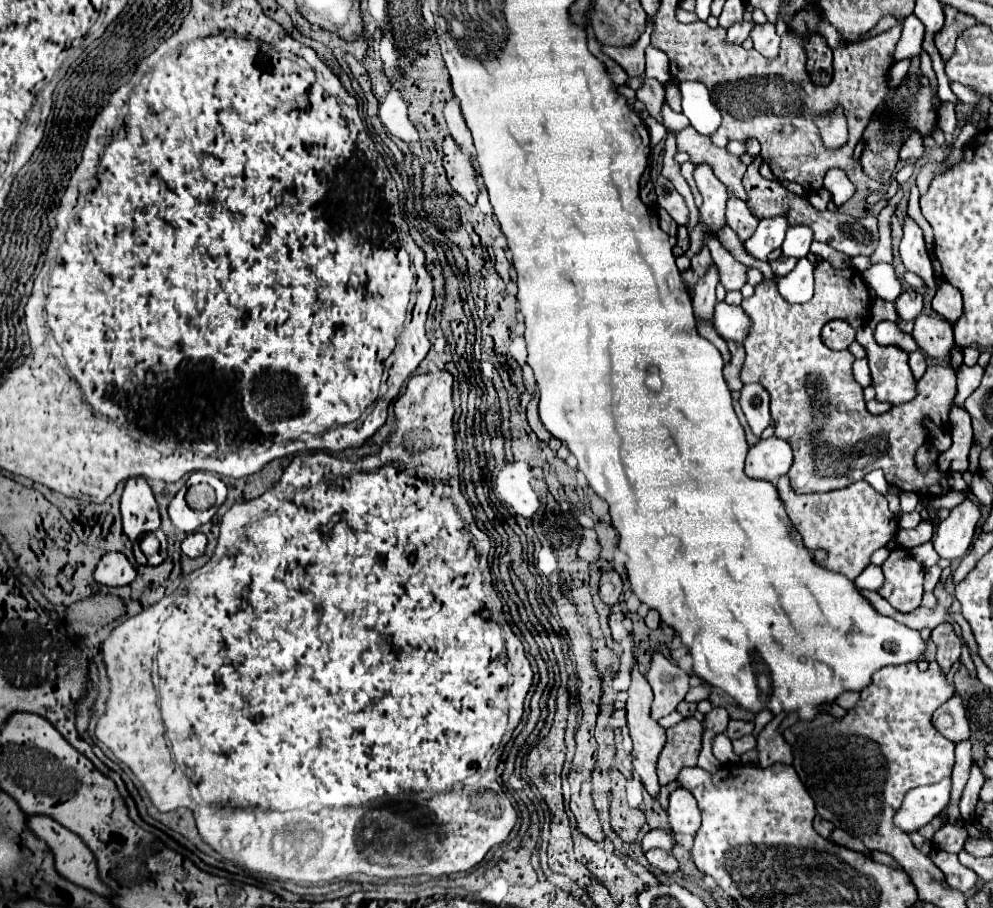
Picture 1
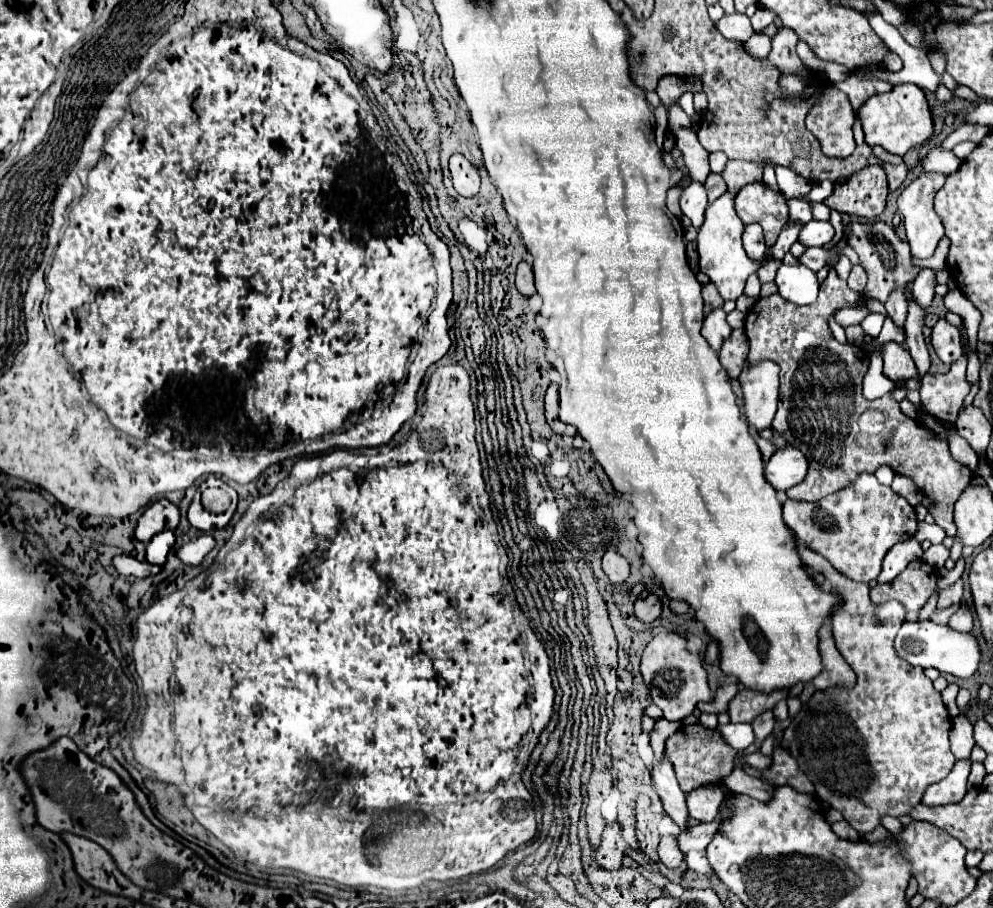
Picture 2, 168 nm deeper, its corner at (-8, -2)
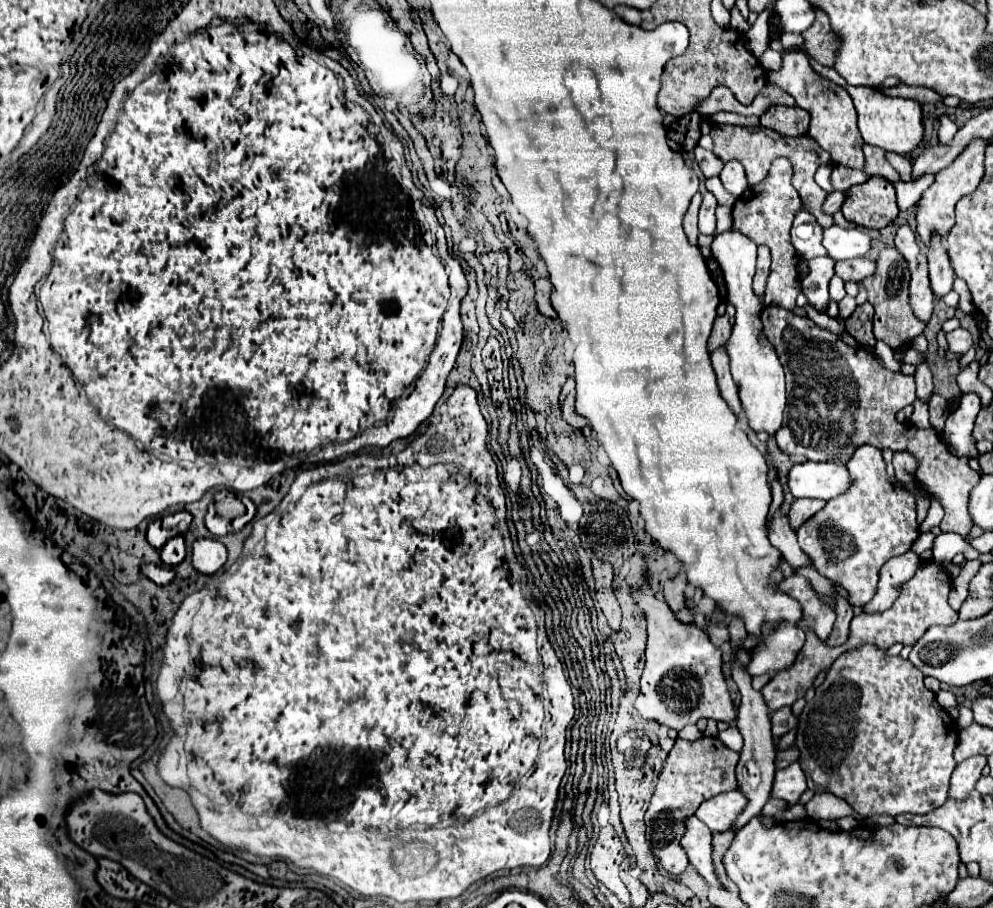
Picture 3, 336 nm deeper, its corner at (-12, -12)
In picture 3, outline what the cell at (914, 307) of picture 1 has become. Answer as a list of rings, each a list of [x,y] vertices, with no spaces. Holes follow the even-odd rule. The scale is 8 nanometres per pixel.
[[[940,236],[932,238],[932,244],[928,248],[928,266],[930,266],[930,286],[936,298],[942,298],[952,290],[954,282],[954,270],[950,266],[946,248],[942,244]]]

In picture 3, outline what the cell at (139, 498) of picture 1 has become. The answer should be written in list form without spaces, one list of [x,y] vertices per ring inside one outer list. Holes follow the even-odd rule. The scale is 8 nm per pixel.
[[[186,510],[174,512],[174,514],[166,514],[166,516],[158,518],[158,520],[152,520],[148,524],[148,532],[146,532],[148,544],[152,548],[160,550],[170,538],[186,534],[188,528],[190,528],[190,522],[192,522],[192,514],[186,512]]]

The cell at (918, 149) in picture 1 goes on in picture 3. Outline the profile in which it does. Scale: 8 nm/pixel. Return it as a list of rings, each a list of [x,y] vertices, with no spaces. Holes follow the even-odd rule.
[[[846,86],[848,94],[854,100],[856,112],[858,112],[858,128],[862,132],[862,138],[866,144],[878,146],[884,152],[896,152],[896,154],[910,154],[924,136],[924,124],[922,124],[922,108],[920,102],[906,100],[906,98],[886,98],[880,90],[864,88],[864,86]]]

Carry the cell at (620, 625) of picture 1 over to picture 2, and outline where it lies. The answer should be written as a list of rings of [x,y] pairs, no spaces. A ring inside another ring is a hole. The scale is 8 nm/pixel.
[[[650,594],[648,598],[638,600],[638,602],[634,604],[634,612],[636,612],[636,616],[638,616],[642,622],[650,624],[652,620],[656,620],[656,618],[662,614],[662,602],[660,602],[660,598],[658,598],[656,594]]]

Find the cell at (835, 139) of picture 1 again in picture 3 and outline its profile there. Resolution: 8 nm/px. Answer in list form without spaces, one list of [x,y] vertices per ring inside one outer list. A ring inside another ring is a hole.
[[[794,46],[794,48],[784,50],[780,70],[770,72],[768,80],[772,84],[776,84],[778,88],[782,88],[784,92],[792,94],[796,104],[810,112],[808,134],[826,152],[830,152],[830,156],[834,158],[836,164],[842,164],[842,166],[848,166],[848,168],[862,168],[862,162],[864,162],[862,144],[864,142],[862,142],[860,130],[856,126],[856,110],[854,110],[854,104],[852,104],[852,98],[842,86],[832,84],[826,78],[822,78],[822,82],[820,82],[820,76],[810,66],[810,58],[804,52],[804,48]]]

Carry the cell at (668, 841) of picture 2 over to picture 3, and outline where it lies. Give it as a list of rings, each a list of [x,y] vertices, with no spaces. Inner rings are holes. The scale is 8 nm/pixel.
[[[702,736],[700,740],[686,742],[686,740],[676,740],[674,748],[670,750],[660,782],[654,790],[650,808],[646,810],[646,838],[650,840],[652,854],[658,858],[660,866],[668,874],[682,874],[686,866],[690,864],[686,858],[686,852],[678,844],[682,834],[684,834],[684,818],[686,814],[694,814],[702,800],[712,798],[720,792],[730,792],[738,788],[734,768],[738,764],[738,752],[730,750],[724,746],[718,738],[708,738]]]

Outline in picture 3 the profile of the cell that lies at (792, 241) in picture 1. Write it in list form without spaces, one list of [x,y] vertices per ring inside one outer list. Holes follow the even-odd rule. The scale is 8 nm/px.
[[[830,226],[824,230],[824,248],[834,260],[860,258],[870,250],[870,236],[862,228],[838,228]]]

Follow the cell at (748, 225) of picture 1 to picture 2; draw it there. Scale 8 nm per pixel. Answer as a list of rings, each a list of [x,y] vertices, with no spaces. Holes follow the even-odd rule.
[[[758,223],[746,225],[742,235],[744,248],[752,260],[762,260],[766,254],[764,234]]]

